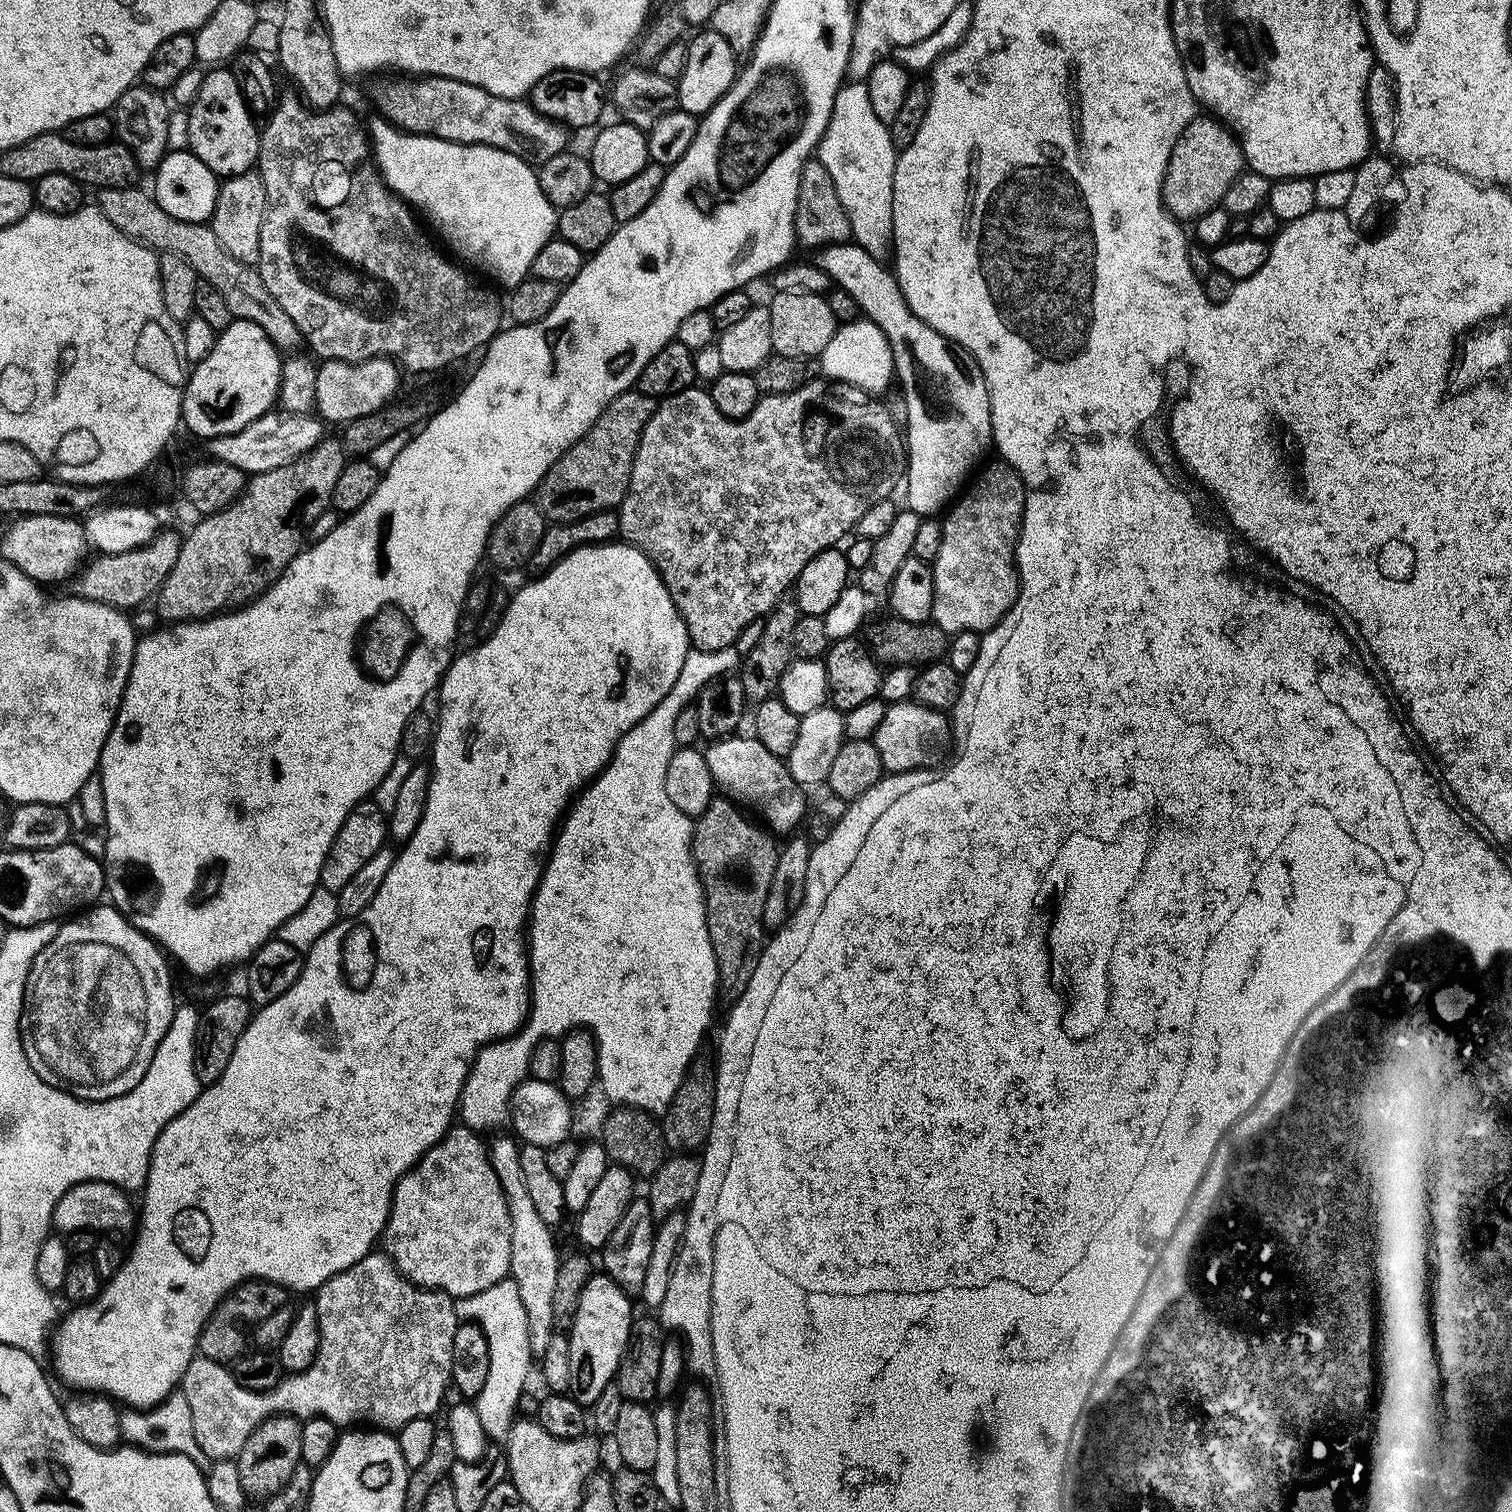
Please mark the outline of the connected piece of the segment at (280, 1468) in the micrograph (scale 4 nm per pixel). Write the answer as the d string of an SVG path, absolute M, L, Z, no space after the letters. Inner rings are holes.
M271 1415L254 1429L250 1438L246 1438L246 1446L242 1446L235 1462L238 1478L242 1478L244 1493L249 1498L267 1498L286 1486L296 1465L301 1463L301 1425L301 1421L294 1415Z

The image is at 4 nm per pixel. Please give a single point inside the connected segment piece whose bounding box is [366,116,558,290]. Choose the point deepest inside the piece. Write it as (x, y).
(487, 204)

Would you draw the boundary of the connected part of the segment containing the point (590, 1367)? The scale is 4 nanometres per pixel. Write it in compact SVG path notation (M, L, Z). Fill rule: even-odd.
M594 1274L586 1282L582 1298L578 1298L578 1314L574 1314L574 1322L566 1336L569 1344L569 1386L566 1392L574 1398L574 1402L591 1406L615 1381L634 1319L632 1304L628 1300L631 1300L629 1293L623 1292L609 1276Z

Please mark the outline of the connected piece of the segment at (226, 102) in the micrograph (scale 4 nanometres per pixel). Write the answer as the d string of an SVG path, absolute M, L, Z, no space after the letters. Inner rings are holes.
M216 66L205 75L198 90L197 96L187 109L189 122L188 148L199 160L206 162L206 166L218 178L237 176L243 172L251 172L257 167L260 159L260 133L261 129L254 121L254 115L244 99L241 81L235 71L227 72L229 69L224 66Z

